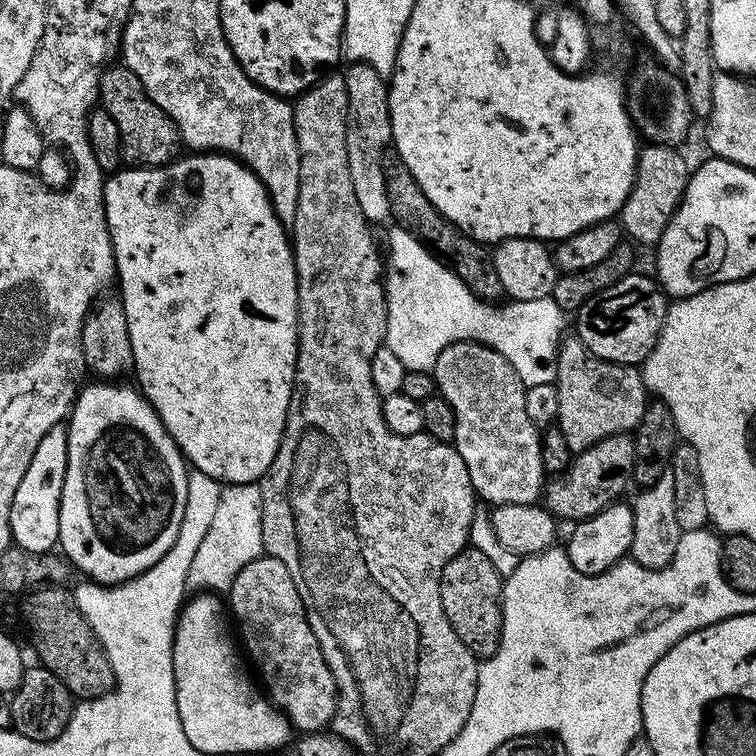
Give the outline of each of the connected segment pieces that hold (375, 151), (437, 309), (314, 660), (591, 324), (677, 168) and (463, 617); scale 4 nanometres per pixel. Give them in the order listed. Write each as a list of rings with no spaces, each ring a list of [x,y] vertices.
[[[355,62],[347,65],[348,72],[343,73],[344,81],[346,82],[346,98],[348,99],[348,133],[346,134],[346,162],[350,162],[350,182],[354,182],[354,195],[358,198],[358,206],[362,206],[362,214],[369,222],[369,225],[377,226],[376,224],[387,225],[392,220],[392,211],[390,210],[390,198],[386,198],[386,174],[384,166],[386,163],[386,155],[384,151],[389,151],[392,143],[392,127],[390,126],[390,106],[388,105],[388,86],[389,81],[374,70],[374,66],[366,66],[365,64],[357,64]]]
[[[392,226],[388,232],[388,252],[386,256],[386,283],[384,301],[386,302],[386,334],[384,344],[394,350],[408,371],[431,373],[438,354],[446,346],[459,340],[474,340],[503,354],[510,363],[516,365],[516,373],[525,386],[551,384],[556,378],[556,355],[560,353],[560,342],[565,335],[566,313],[551,296],[533,300],[513,300],[489,302],[474,295],[465,284],[448,268],[443,259],[429,252],[423,244],[413,238],[404,228]]]
[[[261,554],[254,562],[238,570],[238,578],[234,578],[231,588],[226,593],[226,604],[234,624],[236,619],[236,624],[240,627],[239,639],[242,641],[243,651],[248,651],[257,660],[256,668],[264,679],[262,688],[268,699],[283,712],[297,733],[319,733],[327,729],[336,713],[334,674],[330,666],[326,666],[322,646],[310,626],[304,603],[298,594],[298,586],[294,586],[290,570],[286,570],[286,566],[278,562],[278,558]]]
[[[651,275],[623,276],[614,286],[594,294],[580,311],[575,313],[575,335],[598,358],[615,364],[643,365],[644,359],[654,350],[668,314],[666,293]]]
[[[648,144],[645,145],[636,161],[636,182],[627,196],[626,202],[618,213],[621,229],[631,241],[637,245],[659,243],[670,218],[676,212],[681,197],[691,176],[691,167],[687,160],[673,145]]]
[[[471,546],[462,549],[450,562],[446,562],[446,570],[442,570],[440,579],[440,597],[442,610],[454,626],[454,634],[462,638],[464,645],[477,658],[487,658],[500,646],[500,632],[504,628],[502,606],[504,605],[504,580],[493,562],[482,554],[481,550]]]

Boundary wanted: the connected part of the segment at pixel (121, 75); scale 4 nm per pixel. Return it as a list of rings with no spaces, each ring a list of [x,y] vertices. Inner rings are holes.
[[[123,66],[105,67],[100,73],[99,103],[110,114],[110,118],[118,122],[120,146],[125,161],[136,166],[155,166],[177,159],[182,148],[180,131],[176,129],[175,122],[144,93],[142,82],[138,82],[138,74]]]

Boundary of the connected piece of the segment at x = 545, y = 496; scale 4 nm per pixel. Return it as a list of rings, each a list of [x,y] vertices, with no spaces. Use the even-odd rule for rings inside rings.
[[[628,434],[611,436],[586,450],[575,453],[572,463],[563,472],[553,475],[547,481],[542,493],[543,507],[560,522],[588,520],[623,497],[620,495],[632,480],[632,467],[635,461],[636,441]]]

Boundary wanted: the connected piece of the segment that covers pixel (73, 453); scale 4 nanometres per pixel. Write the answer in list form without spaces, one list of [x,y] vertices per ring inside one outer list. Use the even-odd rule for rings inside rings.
[[[94,382],[85,383],[81,387],[72,411],[66,420],[68,430],[68,465],[66,466],[66,482],[62,486],[62,498],[60,499],[60,543],[63,555],[69,565],[80,572],[85,572],[89,581],[111,586],[132,580],[138,574],[150,570],[174,546],[174,538],[178,538],[178,526],[182,526],[182,510],[186,510],[186,486],[188,485],[189,465],[184,455],[180,453],[180,447],[172,441],[172,436],[166,430],[166,426],[158,418],[154,406],[146,399],[143,392],[135,387],[127,388],[120,382]]]

